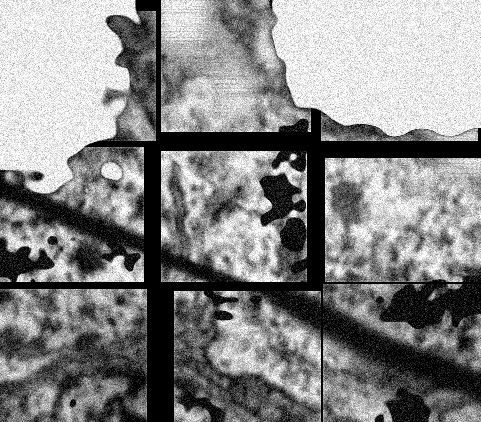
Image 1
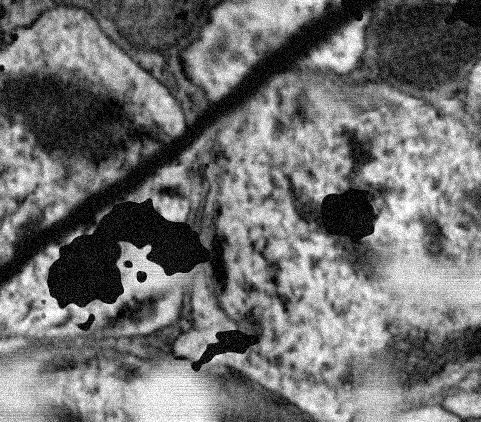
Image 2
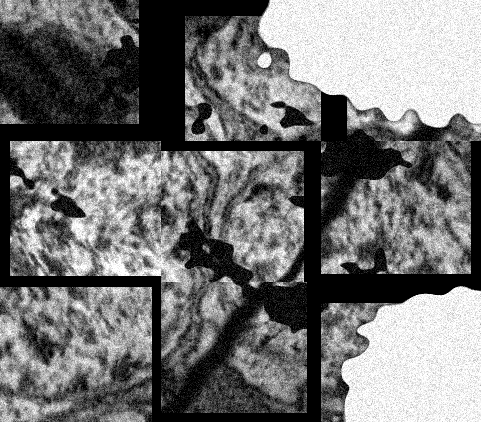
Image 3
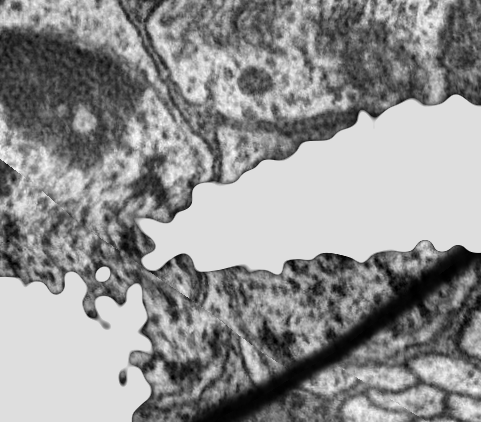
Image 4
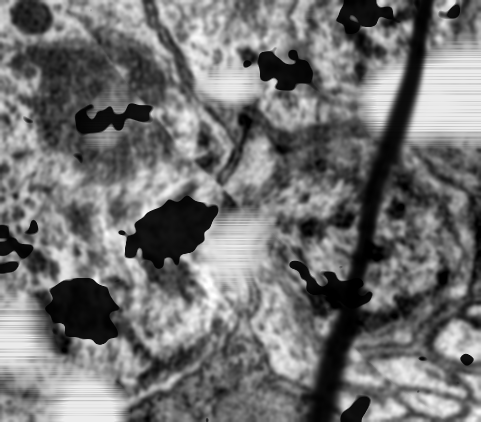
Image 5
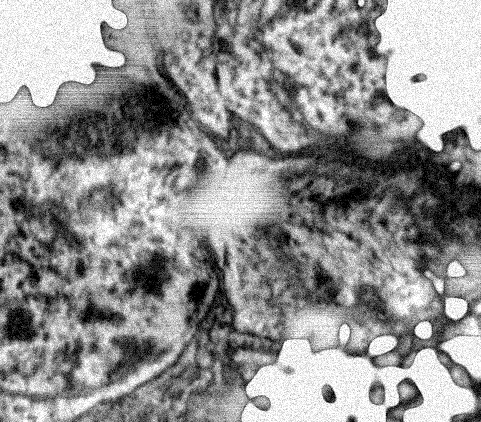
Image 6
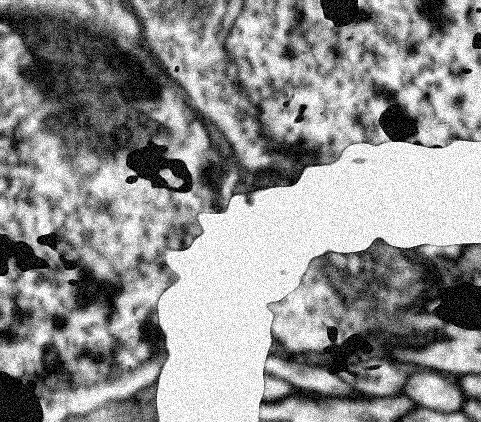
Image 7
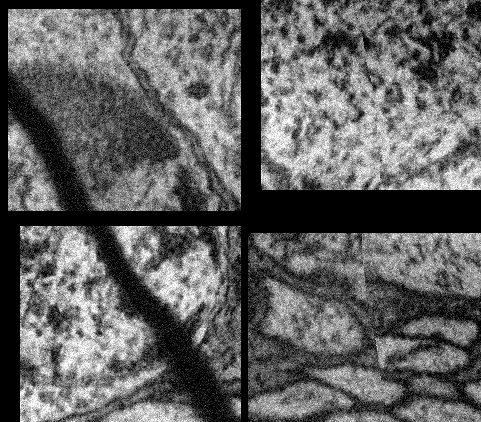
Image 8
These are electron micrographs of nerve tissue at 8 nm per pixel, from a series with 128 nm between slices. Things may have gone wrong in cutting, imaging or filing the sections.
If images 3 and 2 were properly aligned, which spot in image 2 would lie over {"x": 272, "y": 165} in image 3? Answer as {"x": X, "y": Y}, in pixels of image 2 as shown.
{"x": 241, "y": 128}

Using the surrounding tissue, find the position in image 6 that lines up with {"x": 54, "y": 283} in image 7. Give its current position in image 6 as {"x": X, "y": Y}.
{"x": 35, "y": 288}

